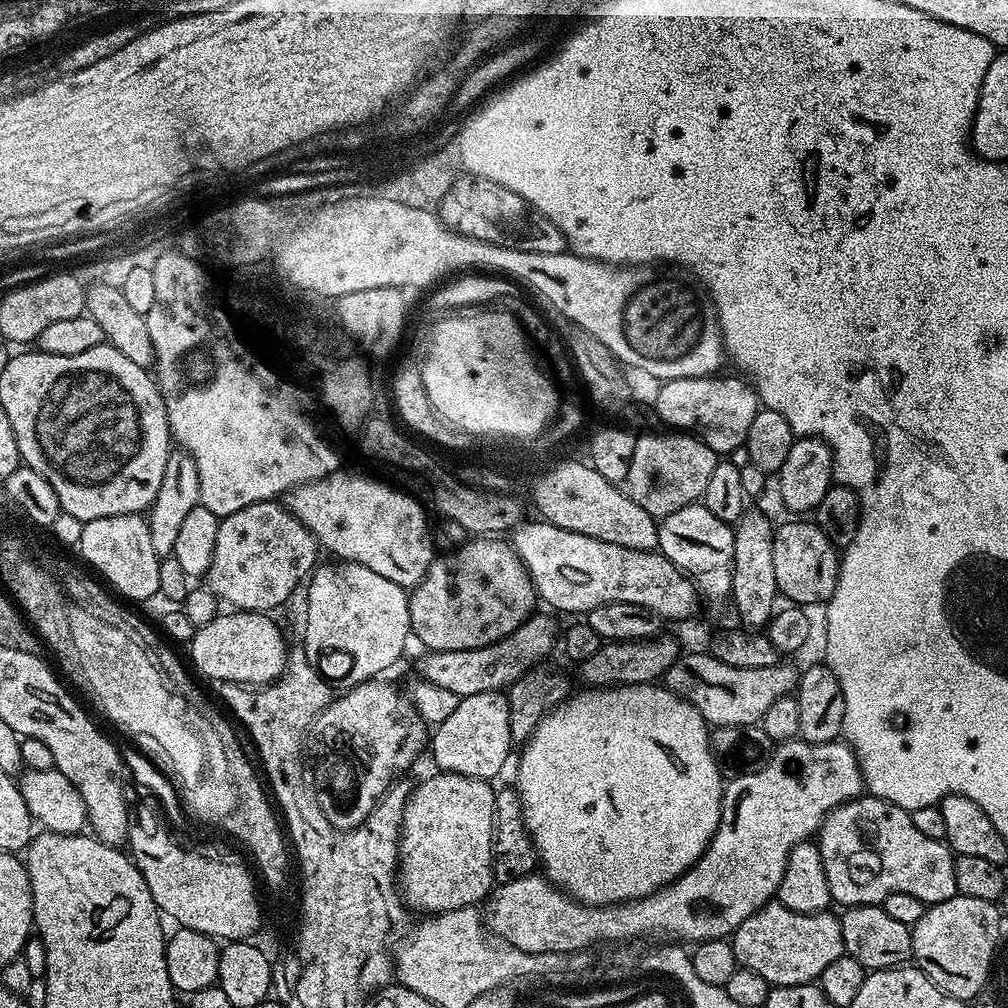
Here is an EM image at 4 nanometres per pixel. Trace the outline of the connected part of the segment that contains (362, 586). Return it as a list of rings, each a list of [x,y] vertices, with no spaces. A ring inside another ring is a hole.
[[[321,563],[307,581],[308,609],[304,612],[302,650],[310,666],[314,666],[329,685],[344,684],[340,686],[350,689],[367,680],[383,677],[384,671],[403,654],[412,630],[409,593],[402,586],[390,582],[390,578],[382,578],[382,574],[374,574],[374,570],[361,564],[331,563]]]

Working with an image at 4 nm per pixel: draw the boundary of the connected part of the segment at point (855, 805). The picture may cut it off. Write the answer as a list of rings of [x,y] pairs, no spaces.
[[[870,794],[856,797],[853,800],[849,800],[844,804],[840,804],[834,811],[828,813],[823,822],[823,826],[820,827],[818,833],[818,839],[816,842],[820,847],[820,853],[822,854],[823,869],[826,870],[826,880],[829,883],[830,892],[833,901],[841,907],[852,907],[854,905],[868,905],[879,904],[881,905],[885,898],[890,894],[902,893],[911,894],[914,898],[922,899],[922,902],[926,906],[937,904],[938,902],[946,902],[954,895],[957,895],[956,891],[956,856],[951,848],[948,847],[944,840],[938,840],[929,838],[926,834],[923,834],[916,829],[911,813],[902,810],[901,807],[894,806],[893,803],[888,803],[885,800],[878,799]]]

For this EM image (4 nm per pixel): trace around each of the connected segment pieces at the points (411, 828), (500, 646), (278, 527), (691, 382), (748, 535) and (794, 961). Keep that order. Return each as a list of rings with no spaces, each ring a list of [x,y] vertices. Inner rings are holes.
[[[437,771],[411,789],[400,823],[398,888],[405,905],[437,914],[487,901],[493,887],[495,787],[487,780]]]
[[[533,614],[528,617],[518,630],[493,644],[487,644],[474,650],[442,650],[441,652],[425,651],[420,660],[420,673],[423,679],[434,686],[442,686],[449,696],[464,697],[481,694],[482,691],[501,691],[509,688],[522,674],[526,674],[537,664],[547,661],[552,647],[558,644],[556,624],[548,616]]]
[[[263,500],[221,519],[218,542],[214,542],[214,558],[206,573],[206,584],[225,605],[233,609],[268,614],[273,611],[271,608],[286,603],[300,583],[300,587],[305,583],[306,577],[317,567],[316,552],[318,545],[314,534],[310,534],[310,530],[306,530],[306,526],[302,526],[302,522],[294,518],[283,503]]]
[[[724,375],[663,381],[656,392],[656,412],[664,423],[661,425],[695,436],[717,454],[729,454],[732,450],[744,446],[750,434],[750,426],[762,407],[760,397],[747,379],[739,375]]]
[[[749,507],[737,520],[733,532],[735,538],[732,603],[734,602],[736,610],[743,621],[741,623],[745,627],[762,628],[772,618],[775,609],[774,602],[778,600],[773,554],[775,527],[762,511]]]
[[[769,902],[750,914],[750,918],[736,927],[730,939],[737,965],[762,974],[770,986],[819,981],[822,970],[845,955],[839,915],[831,911],[798,914],[779,902]]]

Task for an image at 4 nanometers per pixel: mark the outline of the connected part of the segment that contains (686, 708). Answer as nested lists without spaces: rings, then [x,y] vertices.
[[[617,684],[614,688],[594,688],[589,687],[588,692],[577,691],[575,694],[569,695],[568,699],[558,707],[553,708],[546,718],[542,718],[542,722],[538,722],[538,726],[534,730],[534,734],[523,745],[524,753],[520,756],[520,765],[516,768],[516,781],[514,787],[520,794],[520,809],[524,812],[524,821],[526,822],[526,830],[528,836],[532,839],[532,845],[536,848],[539,867],[542,869],[543,875],[547,876],[557,888],[573,896],[575,900],[581,900],[583,904],[625,904],[627,900],[641,900],[644,896],[654,894],[659,888],[665,888],[670,882],[677,880],[686,870],[690,870],[690,866],[694,866],[694,862],[698,862],[698,858],[702,858],[702,854],[706,850],[706,846],[714,838],[714,834],[718,830],[718,822],[720,821],[720,803],[724,797],[724,784],[722,777],[722,769],[715,756],[712,755],[712,746],[710,743],[710,728],[704,723],[702,714],[698,714],[698,710],[694,710],[694,706],[690,706],[690,702],[686,702],[682,698],[678,698],[668,688],[655,684]]]

